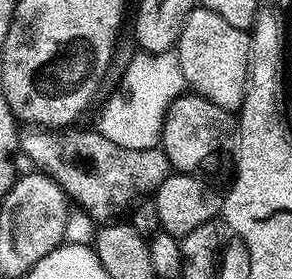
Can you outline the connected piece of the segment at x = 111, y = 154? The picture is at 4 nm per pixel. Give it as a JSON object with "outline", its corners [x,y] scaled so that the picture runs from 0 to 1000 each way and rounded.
{"outline":[[[267,459],[79,473],[68,491],[68,548],[116,588],[106,595],[120,609],[185,638],[229,710],[295,749],[298,771],[332,799],[373,796],[387,763],[538,692],[548,656],[562,656],[562,642],[589,616],[582,577],[551,527],[411,527],[342,473],[305,477],[295,462]]]}

